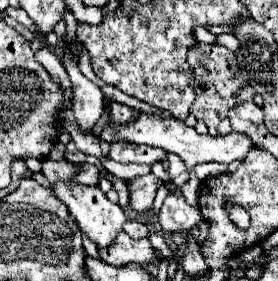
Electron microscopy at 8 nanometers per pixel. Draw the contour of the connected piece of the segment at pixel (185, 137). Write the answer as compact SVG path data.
M142 112L136 122L132 124L112 124L108 120L106 128L100 134L102 140L106 142L114 142L114 140L126 140L126 142L136 142L136 144L148 144L148 146L156 146L156 148L164 148L166 152L174 152L178 154L186 168L194 168L196 164L206 164L206 162L220 162L220 164L232 164L232 162L242 162L246 158L246 154L252 150L252 140L246 134L238 134L238 132L230 132L228 136L210 136L210 134L198 134L194 128L186 126L182 120L176 118L158 118L154 114L146 114Z

